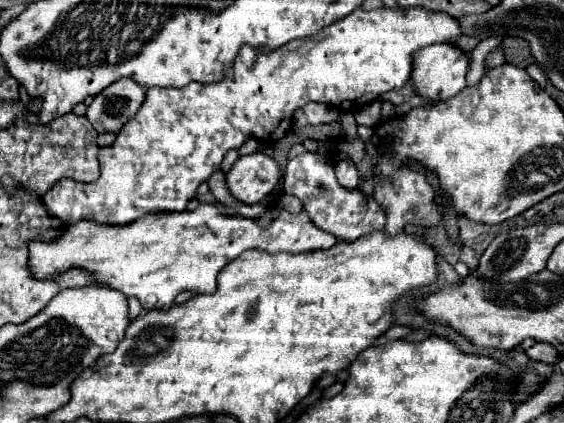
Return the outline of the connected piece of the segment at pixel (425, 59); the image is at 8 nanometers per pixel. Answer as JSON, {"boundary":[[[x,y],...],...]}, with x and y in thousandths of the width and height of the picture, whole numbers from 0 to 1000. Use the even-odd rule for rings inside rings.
{"boundary":[[[793,102],[757,106],[750,116],[739,116],[732,130],[732,168],[729,168],[729,196],[736,206],[736,220],[757,239],[793,239],[807,229],[824,206],[824,173],[832,158],[828,125],[817,116],[807,116]]]}

